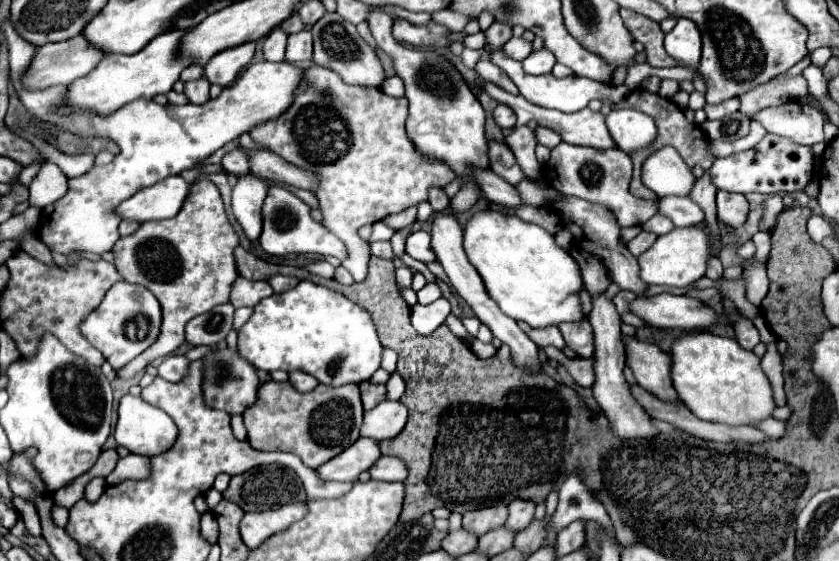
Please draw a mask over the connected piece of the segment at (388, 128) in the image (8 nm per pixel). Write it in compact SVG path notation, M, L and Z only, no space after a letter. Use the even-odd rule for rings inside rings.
M310 64L308 68L304 68L302 82L294 92L294 100L290 108L284 110L276 120L262 122L250 130L250 136L256 142L268 146L286 162L320 174L320 186L316 190L316 198L324 214L322 224L346 244L348 258L342 266L352 274L356 282L362 282L366 278L368 260L372 256L368 242L364 242L358 236L358 228L362 228L364 224L374 224L390 214L398 214L408 206L426 202L430 188L444 188L456 178L446 164L428 162L424 156L416 154L416 148L410 144L410 138L406 136L404 130L406 116L408 116L406 98L392 98L382 90L348 86L332 70L326 70L318 64Z

